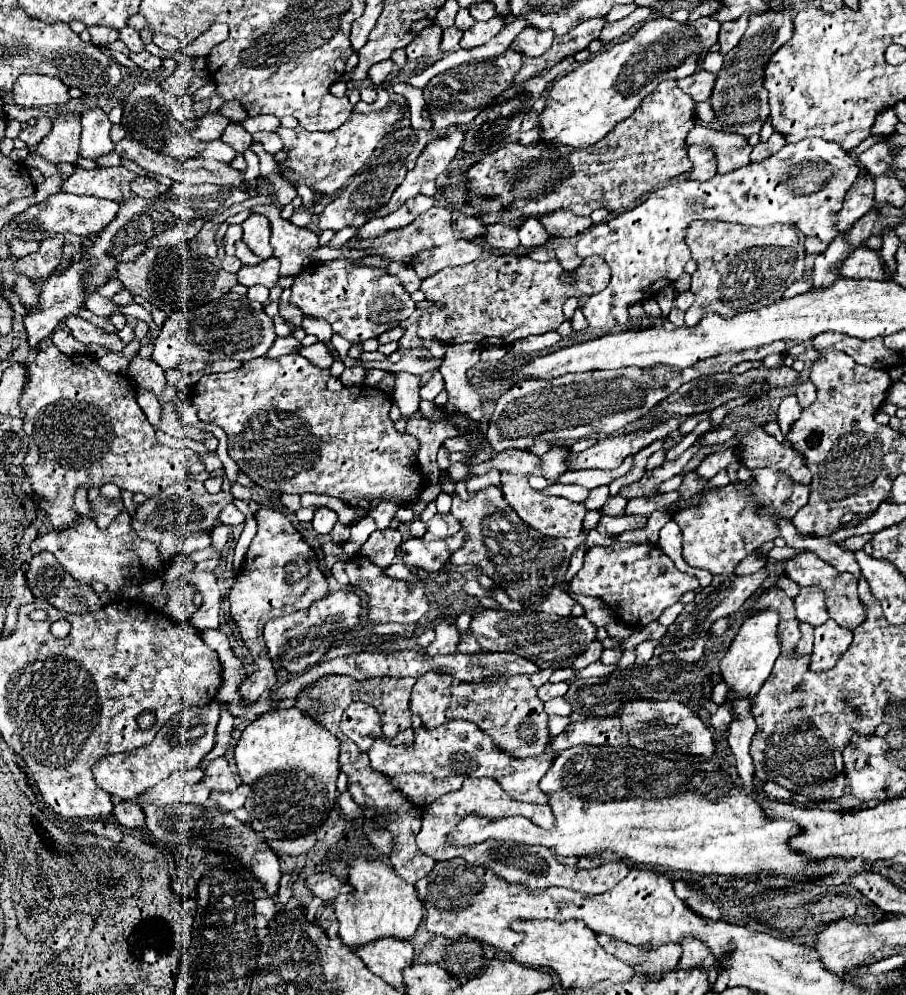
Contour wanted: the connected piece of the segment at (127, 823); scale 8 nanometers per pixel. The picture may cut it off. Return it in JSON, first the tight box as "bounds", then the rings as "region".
{"bounds":[113,801,145,829],"region":[[[121,801],[115,805],[113,809],[115,819],[119,821],[119,825],[127,827],[127,829],[139,829],[145,825],[145,817],[141,807],[135,801]]]}

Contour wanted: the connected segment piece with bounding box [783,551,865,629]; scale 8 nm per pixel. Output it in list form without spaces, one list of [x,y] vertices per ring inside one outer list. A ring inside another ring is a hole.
[[[803,551],[803,553],[797,553],[795,557],[791,559],[785,559],[785,571],[787,575],[799,585],[799,587],[805,587],[805,585],[819,585],[823,591],[825,591],[825,597],[827,597],[827,611],[829,611],[829,617],[833,621],[837,621],[841,627],[845,629],[855,629],[863,619],[865,619],[865,609],[863,605],[859,603],[857,599],[857,577],[853,577],[851,573],[839,573],[837,569],[833,569],[829,563],[821,561],[815,553],[811,551]]]

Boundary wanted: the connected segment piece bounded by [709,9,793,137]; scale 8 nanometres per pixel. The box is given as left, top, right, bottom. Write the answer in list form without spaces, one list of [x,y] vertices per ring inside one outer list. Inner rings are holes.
[[[769,9],[765,13],[755,13],[749,17],[749,27],[735,49],[725,55],[723,69],[717,73],[717,81],[709,103],[715,113],[715,123],[723,131],[739,133],[739,135],[753,135],[759,133],[763,123],[769,117],[769,103],[767,103],[767,89],[763,87],[765,65],[773,57],[773,53],[783,47],[793,31],[793,21],[789,13],[779,13]]]

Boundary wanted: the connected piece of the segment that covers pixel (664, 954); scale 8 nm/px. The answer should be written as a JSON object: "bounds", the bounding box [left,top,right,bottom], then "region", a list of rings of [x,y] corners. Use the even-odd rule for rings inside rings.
{"bounds":[597,935,682,975],"region":[[[599,935],[597,941],[605,951],[621,959],[636,973],[647,973],[647,975],[665,973],[665,969],[676,966],[682,954],[681,945],[674,943],[649,950],[647,947],[637,947],[609,935]]]}

